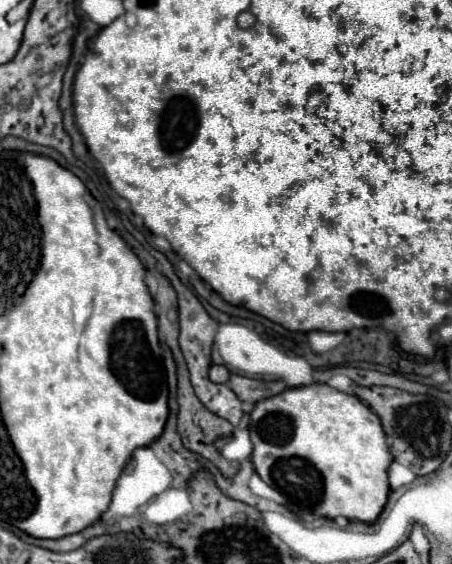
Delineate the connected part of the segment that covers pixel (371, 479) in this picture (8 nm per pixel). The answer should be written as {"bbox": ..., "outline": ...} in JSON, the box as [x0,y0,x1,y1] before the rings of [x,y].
{"bbox":[250,384,394,524],"outline":[[[328,384],[286,388],[254,406],[250,414],[250,438],[254,444],[252,464],[256,474],[298,508],[326,518],[344,516],[348,520],[374,524],[386,506],[390,494],[388,468],[394,458],[380,426],[380,418],[376,418],[360,398],[344,394]]]}

